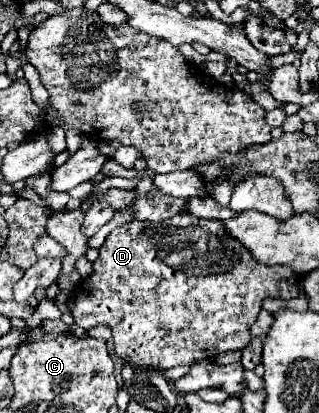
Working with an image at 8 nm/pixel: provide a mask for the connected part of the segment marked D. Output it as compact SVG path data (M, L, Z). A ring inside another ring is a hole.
M180 212L178 216L172 216L170 220L162 220L160 226L150 228L150 224L138 224L138 220L128 222L116 230L110 232L110 236L106 238L106 242L100 248L100 256L94 262L94 272L78 284L76 294L74 294L74 308L72 308L72 316L76 320L78 326L82 328L94 328L98 324L108 324L112 330L112 340L114 340L114 356L120 358L124 364L130 360L138 366L144 368L156 368L156 370L168 370L180 364L194 364L198 360L212 360L222 352L228 350L242 350L246 348L246 344L252 340L250 336L250 324L256 320L256 316L262 310L262 300L264 298L294 298L298 296L298 274L290 268L290 266L266 266L266 264L258 264L250 252L238 244L234 238L230 238L222 224L218 220L206 220L206 218L196 218L190 216L188 212Z

